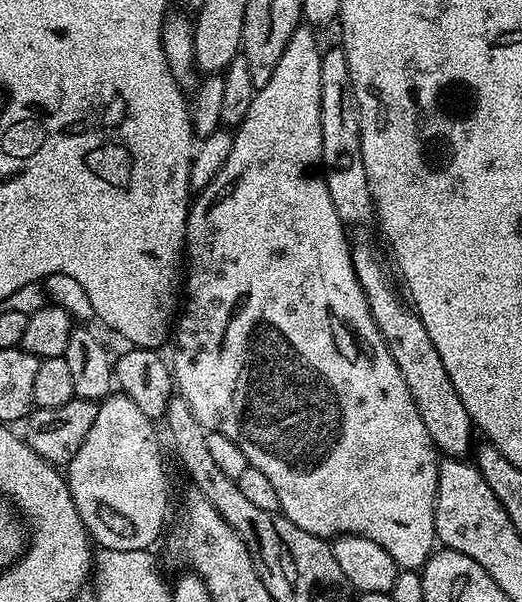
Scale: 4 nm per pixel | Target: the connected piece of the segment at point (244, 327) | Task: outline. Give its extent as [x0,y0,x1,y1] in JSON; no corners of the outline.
[172,26,440,570]

